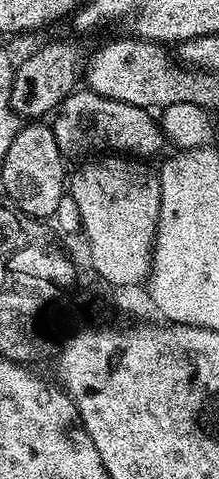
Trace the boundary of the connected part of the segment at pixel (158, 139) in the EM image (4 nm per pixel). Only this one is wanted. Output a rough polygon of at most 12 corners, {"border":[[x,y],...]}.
{"border":[[81,89],[51,126],[61,154],[149,161],[167,143],[146,108]]}

